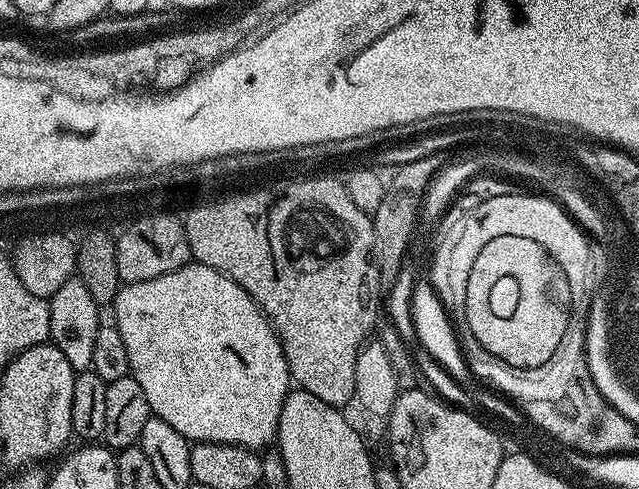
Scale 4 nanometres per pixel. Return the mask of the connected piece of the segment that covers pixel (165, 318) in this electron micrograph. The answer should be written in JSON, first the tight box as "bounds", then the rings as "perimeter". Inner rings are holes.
{"bounds":[111,261,291,452],"perimeter":[[[190,261],[185,266],[167,273],[163,277],[155,277],[151,281],[124,284],[112,301],[111,310],[113,310],[112,322],[119,329],[119,337],[123,337],[123,345],[127,348],[129,370],[133,379],[139,381],[139,385],[143,388],[143,394],[147,396],[149,402],[150,412],[156,418],[167,421],[167,425],[171,425],[171,429],[175,429],[175,433],[179,433],[184,439],[188,439],[194,444],[222,443],[232,447],[247,447],[256,452],[260,452],[276,440],[279,413],[283,409],[283,401],[289,396],[291,390],[289,366],[272,323],[259,310],[257,302],[238,283],[228,279],[222,271],[216,271],[202,263]]]}

